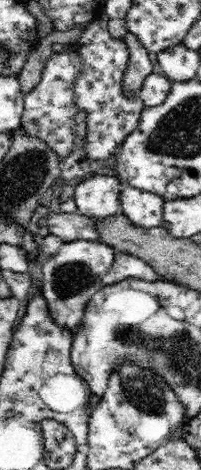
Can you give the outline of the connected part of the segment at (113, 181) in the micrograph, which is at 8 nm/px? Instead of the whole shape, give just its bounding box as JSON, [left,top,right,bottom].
[70,175,122,219]

